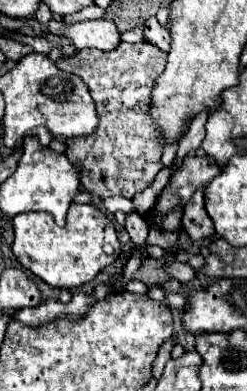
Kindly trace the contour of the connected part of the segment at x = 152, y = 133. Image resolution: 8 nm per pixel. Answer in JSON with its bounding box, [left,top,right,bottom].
[59,43,165,199]

